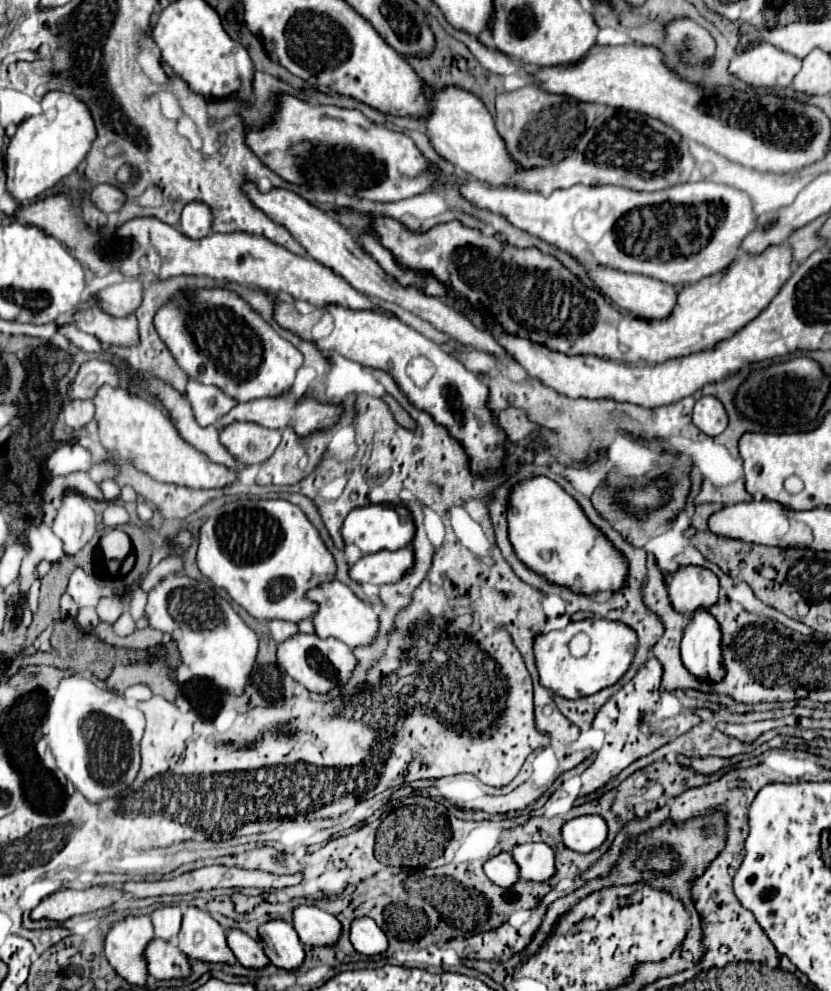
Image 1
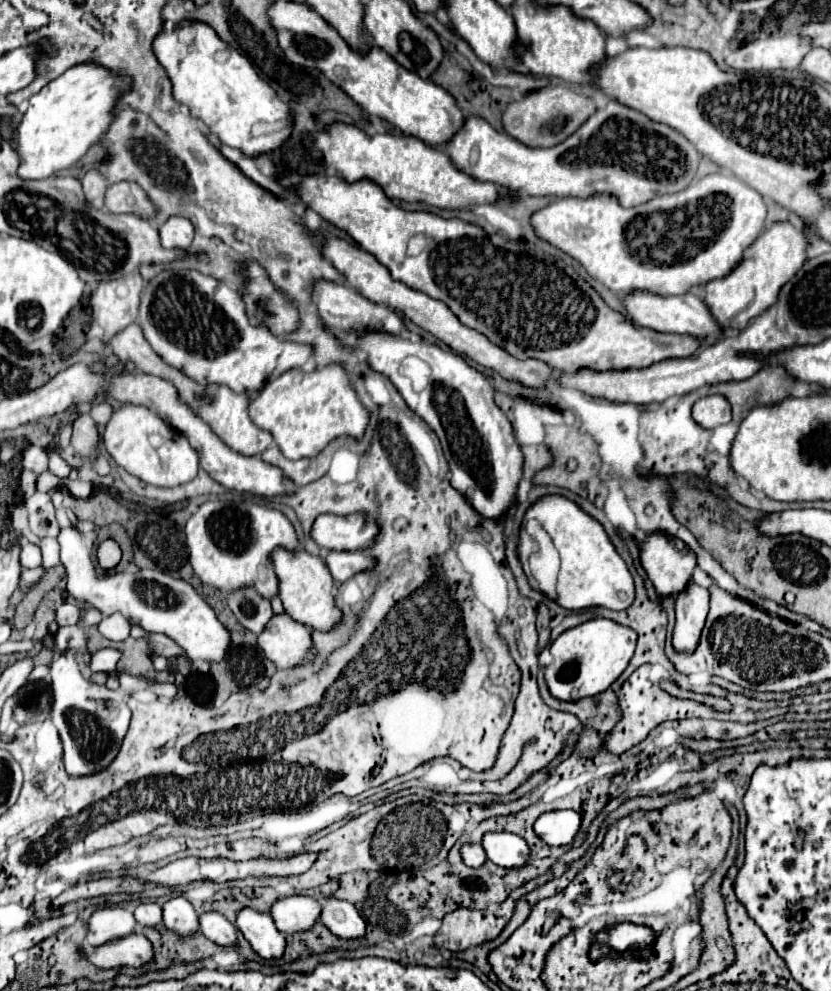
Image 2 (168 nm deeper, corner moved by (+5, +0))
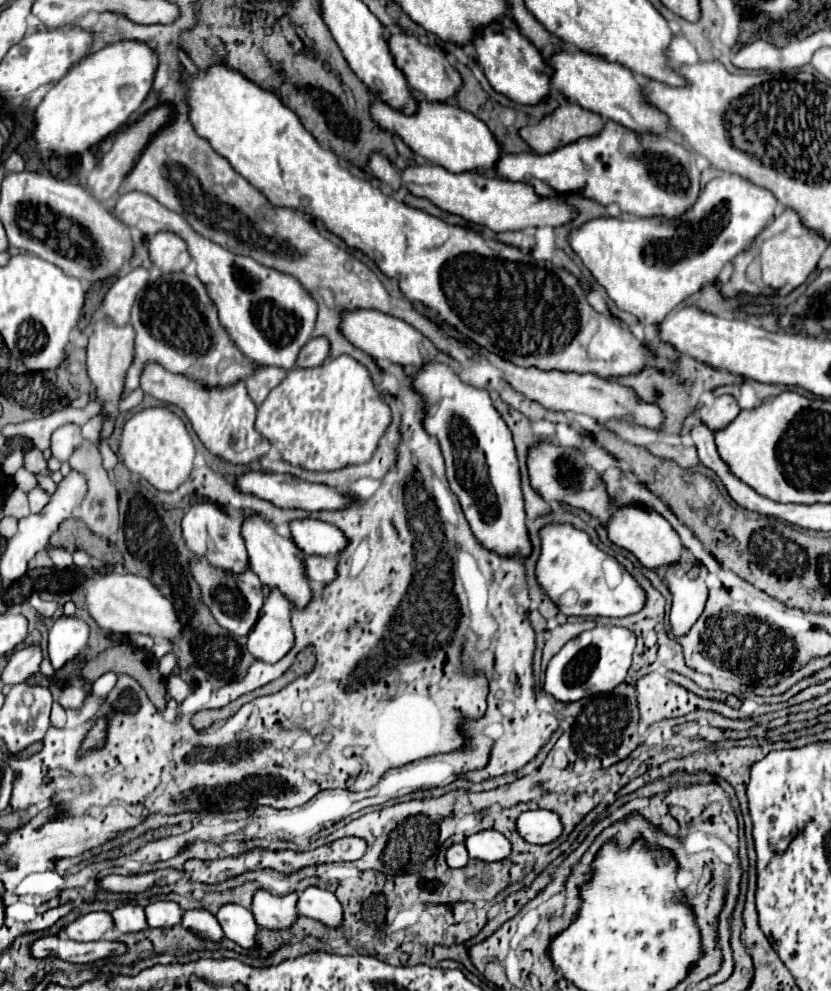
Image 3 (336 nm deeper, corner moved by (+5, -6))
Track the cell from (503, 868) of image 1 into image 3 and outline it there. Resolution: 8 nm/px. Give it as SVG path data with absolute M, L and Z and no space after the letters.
M451 844L445 852L445 862L449 868L463 868L469 862L465 846L463 844Z

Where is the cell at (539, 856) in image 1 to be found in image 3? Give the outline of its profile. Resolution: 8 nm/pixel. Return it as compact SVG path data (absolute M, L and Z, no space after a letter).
M481 830L465 838L465 848L469 858L483 860L483 862L497 862L509 856L511 844L509 840L497 830Z

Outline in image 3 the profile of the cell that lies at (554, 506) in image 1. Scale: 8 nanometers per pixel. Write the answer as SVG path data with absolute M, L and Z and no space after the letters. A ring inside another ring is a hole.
M549 524L541 530L537 580L551 596L551 600L559 606L559 610L567 616L629 616L639 612L647 600L645 590L627 570L623 570L623 578L617 586L609 586L603 572L603 560L607 558L609 556L601 552L583 530L577 530L571 524ZM569 590L577 592L577 602L561 604L563 594Z

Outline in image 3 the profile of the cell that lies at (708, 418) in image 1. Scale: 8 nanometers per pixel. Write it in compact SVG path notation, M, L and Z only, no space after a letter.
M719 396L711 406L703 406L699 410L699 418L715 432L717 428L725 428L737 414L739 414L739 404L733 396Z

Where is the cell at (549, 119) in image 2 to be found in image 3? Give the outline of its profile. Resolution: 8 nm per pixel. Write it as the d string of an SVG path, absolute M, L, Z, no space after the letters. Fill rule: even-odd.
M569 102L559 106L551 116L539 124L521 128L521 138L537 154L549 154L557 148L573 144L585 136L595 136L603 130L605 120L599 114L583 110L579 104ZM595 118L595 126L593 126Z

